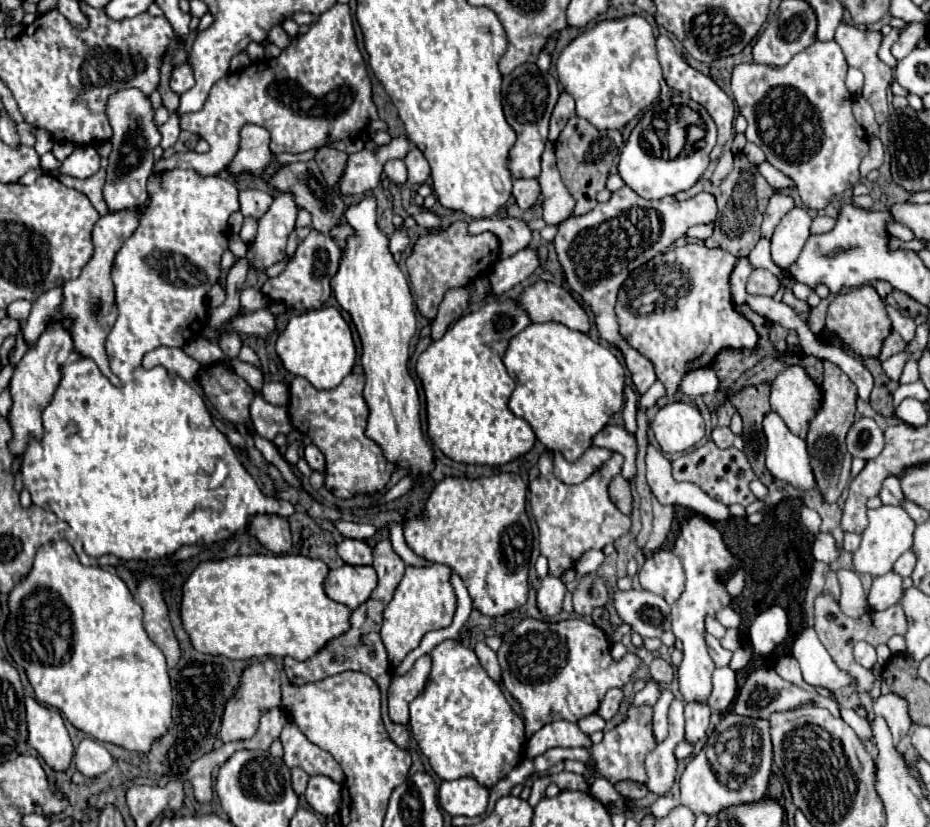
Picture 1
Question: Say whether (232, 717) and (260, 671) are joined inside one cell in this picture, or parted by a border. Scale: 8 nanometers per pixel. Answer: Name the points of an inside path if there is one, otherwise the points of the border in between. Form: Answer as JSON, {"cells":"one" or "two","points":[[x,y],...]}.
{"cells":"one","points":[[247,696]]}

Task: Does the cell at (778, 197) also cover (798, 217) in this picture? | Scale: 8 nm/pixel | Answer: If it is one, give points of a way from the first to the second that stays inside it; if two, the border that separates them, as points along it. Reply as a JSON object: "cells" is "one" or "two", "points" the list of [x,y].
{"cells":"two","points":[[770,238],[777,224],[783,219],[783,216],[795,206]]}

